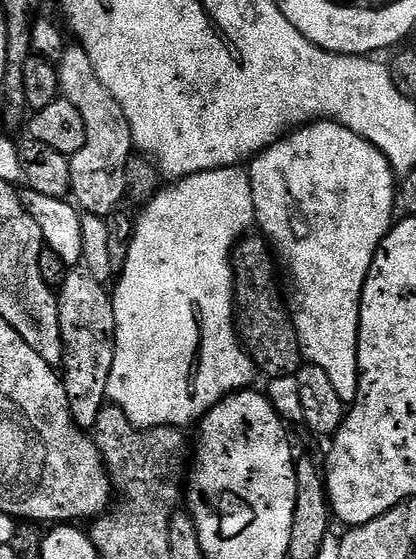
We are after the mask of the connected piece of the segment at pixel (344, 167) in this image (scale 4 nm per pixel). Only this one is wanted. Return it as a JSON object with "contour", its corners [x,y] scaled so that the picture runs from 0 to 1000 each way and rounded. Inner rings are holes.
{"contour":[[[757,215],[731,222],[721,229],[678,245],[654,263],[623,272],[608,286],[599,288],[596,306],[601,309],[601,331],[606,333],[606,354],[611,356],[611,390],[627,420],[644,431],[666,470],[688,485],[688,494],[697,499],[697,522],[692,515],[692,556],[700,572],[707,574],[707,589],[716,599],[716,610],[726,621],[726,635],[733,649],[769,655],[779,669],[788,669],[791,682],[798,683],[800,696],[822,714],[825,725],[839,726],[851,721],[861,703],[861,585],[865,583],[865,540],[870,538],[870,521],[875,504],[885,497],[885,483],[894,476],[894,462],[904,447],[918,438],[918,428],[938,417],[942,403],[950,399],[947,372],[952,379],[952,317],[947,306],[938,302],[938,292],[894,254],[846,240],[815,222],[800,222],[793,215]]]}

